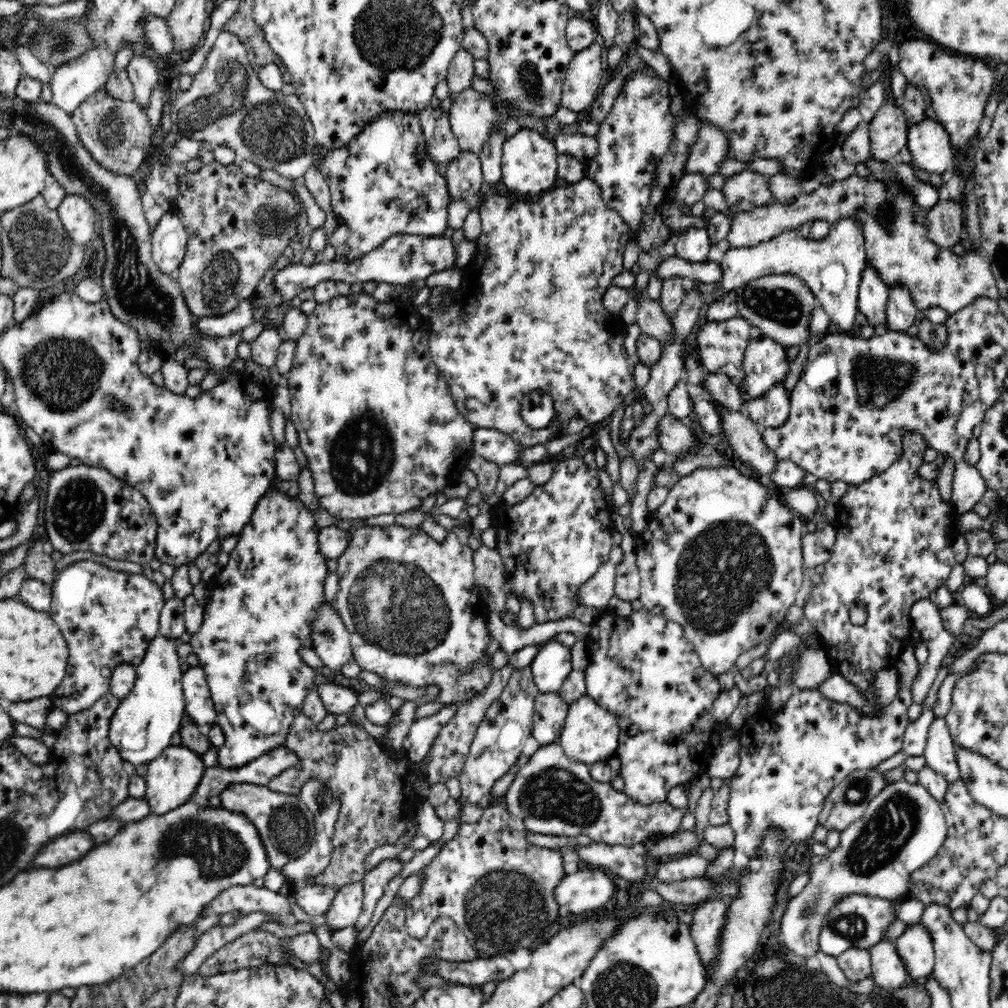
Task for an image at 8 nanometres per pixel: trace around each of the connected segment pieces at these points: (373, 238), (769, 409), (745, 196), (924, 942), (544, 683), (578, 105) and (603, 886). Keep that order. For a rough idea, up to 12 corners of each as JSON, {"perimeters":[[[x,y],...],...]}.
{"perimeters":[[[384,112],[324,158],[345,260],[441,237],[445,177],[418,113]],[[784,384],[745,402],[760,429],[782,428],[790,409]],[[751,168],[729,177],[722,193],[742,213],[777,200],[771,176]],[[921,923],[893,943],[910,983],[931,976],[935,952]],[[551,638],[529,666],[538,693],[558,692],[571,648]],[[598,42],[576,51],[565,72],[561,107],[592,106],[602,82]],[[582,866],[552,889],[572,914],[611,904],[607,871]]]}

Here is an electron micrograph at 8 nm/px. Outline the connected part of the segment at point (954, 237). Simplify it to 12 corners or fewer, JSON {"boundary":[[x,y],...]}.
{"boundary":[[939,200],[929,210],[926,229],[940,247],[962,241],[964,205]]}

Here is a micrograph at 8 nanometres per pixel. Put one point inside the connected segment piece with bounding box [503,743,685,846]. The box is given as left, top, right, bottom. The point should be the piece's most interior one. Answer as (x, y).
(552, 794)

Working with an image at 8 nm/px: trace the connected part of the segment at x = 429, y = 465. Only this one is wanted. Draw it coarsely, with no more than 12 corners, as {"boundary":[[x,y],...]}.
{"boundary":[[317,303],[287,373],[319,504],[420,509],[474,454],[420,330]]}

